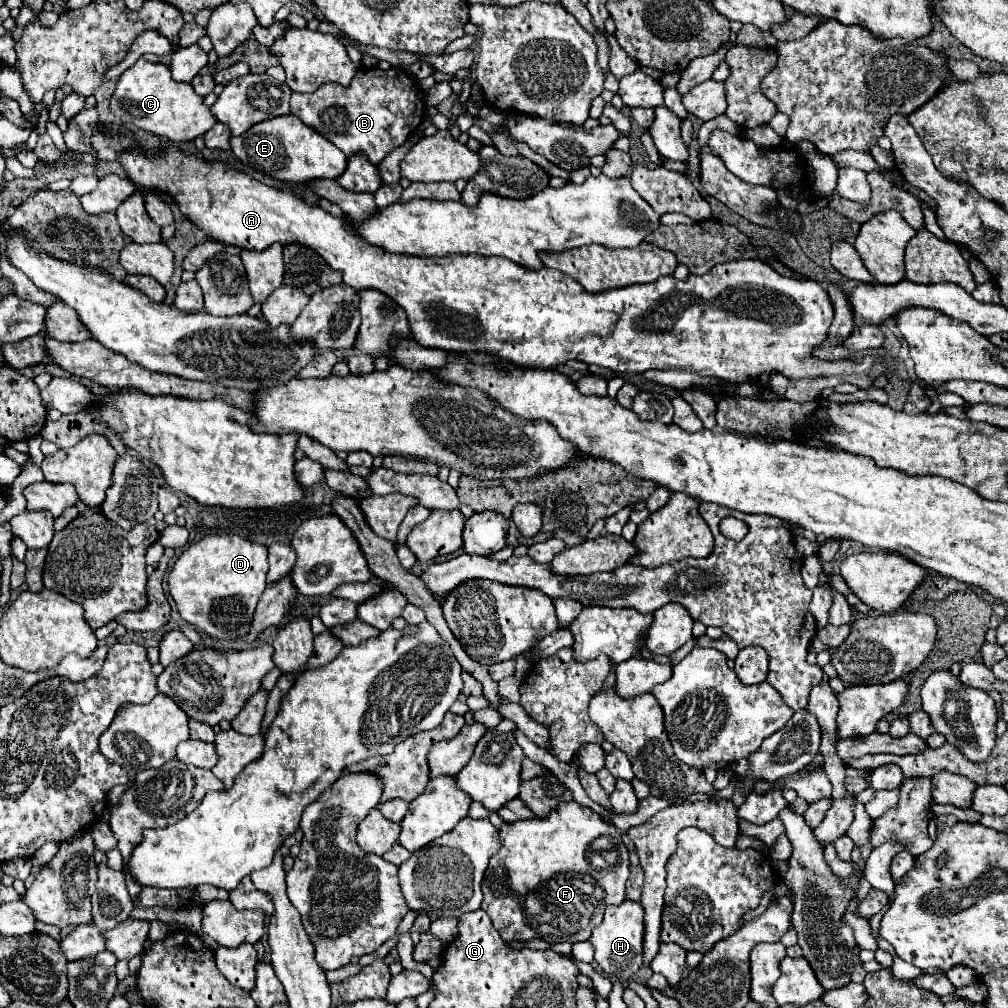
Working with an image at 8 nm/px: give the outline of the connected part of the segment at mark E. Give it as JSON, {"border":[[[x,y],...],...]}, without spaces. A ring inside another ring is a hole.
{"border":[[[281,115],[277,119],[267,119],[265,123],[253,125],[245,135],[231,137],[231,149],[237,159],[245,165],[291,183],[305,183],[313,179],[337,179],[347,167],[347,155],[337,151],[333,143],[317,135],[309,125],[301,123],[295,115]]]}

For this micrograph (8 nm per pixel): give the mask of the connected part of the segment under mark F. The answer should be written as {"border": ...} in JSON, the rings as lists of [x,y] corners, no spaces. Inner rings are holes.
{"border":[[[569,801],[569,803],[561,803],[559,807],[555,807],[549,817],[541,819],[541,817],[531,817],[531,819],[521,819],[517,823],[503,823],[503,827],[499,829],[499,841],[501,841],[501,849],[497,851],[497,855],[491,857],[489,861],[489,867],[485,871],[485,879],[483,879],[483,903],[481,903],[481,909],[487,911],[487,915],[491,917],[495,929],[499,931],[499,935],[505,939],[505,941],[531,941],[531,939],[545,939],[545,941],[551,941],[551,943],[563,943],[563,941],[569,941],[569,943],[579,943],[579,941],[587,941],[593,927],[601,923],[603,919],[603,913],[607,909],[607,905],[617,905],[621,901],[625,901],[625,881],[629,877],[629,851],[627,847],[623,845],[621,841],[621,833],[615,825],[611,823],[605,823],[593,809],[589,807],[583,807],[575,801]]]}

